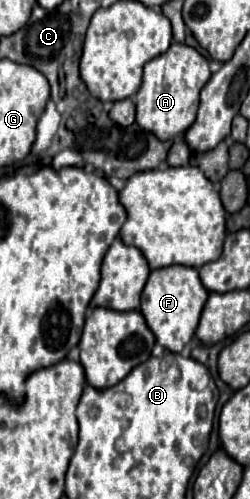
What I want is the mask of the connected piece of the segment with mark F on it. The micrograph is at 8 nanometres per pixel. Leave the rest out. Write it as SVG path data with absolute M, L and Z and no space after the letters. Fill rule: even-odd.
M179 264L159 268L149 274L149 280L143 288L141 314L145 316L149 328L153 330L153 334L161 346L165 346L171 352L181 352L197 330L199 316L201 316L207 296L209 296L209 292L201 284L199 272L195 268L179 266Z

